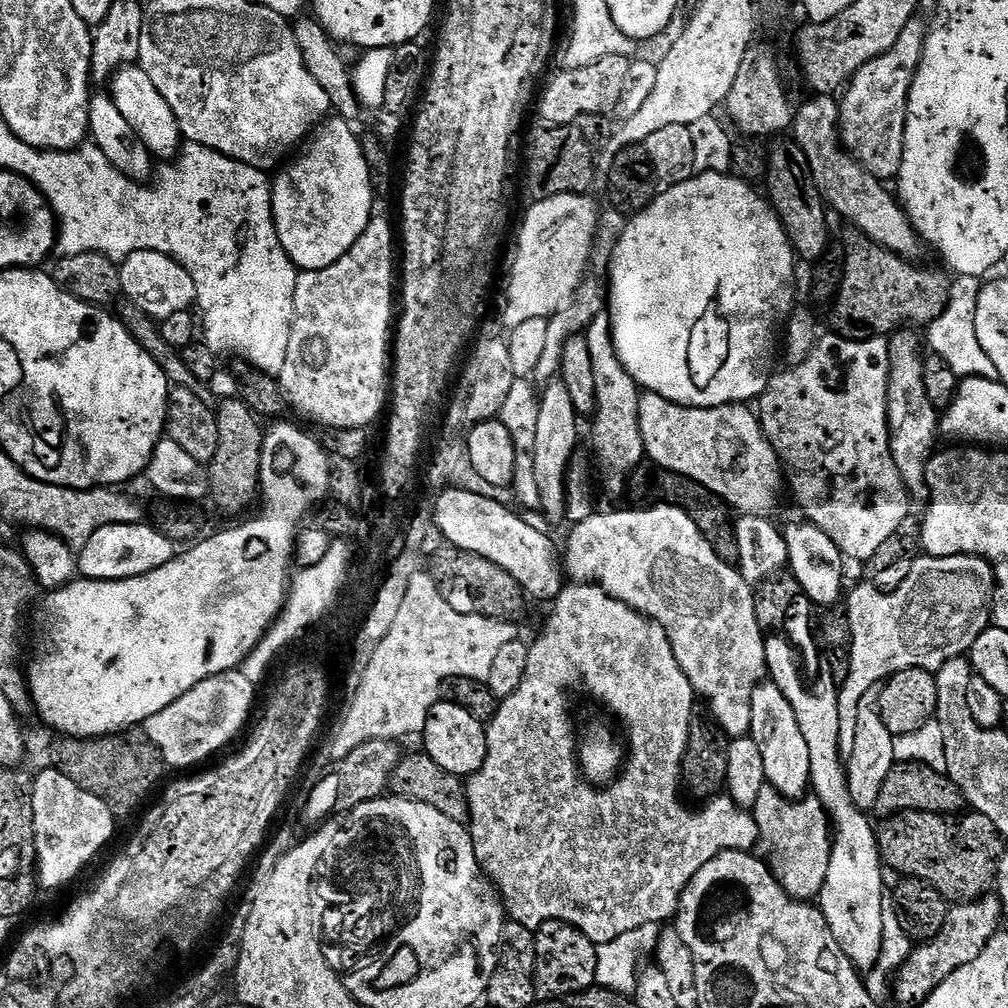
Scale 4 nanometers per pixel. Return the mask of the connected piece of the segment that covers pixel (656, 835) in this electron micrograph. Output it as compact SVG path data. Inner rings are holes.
M572 582L561 587L551 608L552 613L544 624L544 633L536 641L528 644L525 673L522 674L522 680L518 682L518 688L514 690L514 694L499 701L495 716L487 721L488 753L481 768L466 780L466 827L469 835L472 836L474 854L480 864L480 871L491 880L496 891L499 892L504 911L511 919L533 930L545 924L547 920L561 920L574 925L579 932L586 934L586 938L590 938L592 944L602 946L646 923L663 925L664 920L671 921L675 917L677 905L680 904L680 895L690 882L690 878L698 870L702 870L702 866L706 866L710 858L718 854L749 851L753 847L752 840L754 844L756 824L752 820L751 811L738 807L726 794L717 794L703 801L696 806L700 808L694 809L693 812L680 801L680 792L682 796L680 763L694 723L692 717L694 693L690 682L682 674L682 668L674 658L672 647L660 624L610 598L591 582ZM575 684L581 684L602 707L609 708L624 723L624 728L628 731L626 763L616 779L601 788L589 784L580 771L578 740L575 735L572 737L572 720L568 717L568 696L564 693L567 688L572 688Z

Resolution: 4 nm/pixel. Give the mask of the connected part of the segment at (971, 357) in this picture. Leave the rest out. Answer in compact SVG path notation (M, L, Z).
M972 275L956 276L950 283L948 288L948 299L945 302L944 310L941 315L932 321L927 327L928 340L926 336L926 344L931 349L929 351L939 357L940 360L946 362L950 366L950 370L958 378L967 378L969 376L979 376L985 373L986 369L991 367L989 356L982 350L977 340L976 327L974 326L974 314L977 312L977 300L980 293L982 282L979 277Z

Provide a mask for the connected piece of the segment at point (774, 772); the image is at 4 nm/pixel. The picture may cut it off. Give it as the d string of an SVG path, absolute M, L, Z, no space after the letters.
M761 682L756 687L752 695L750 718L750 735L754 746L758 746L758 754L762 756L762 770L767 787L773 788L787 800L803 800L812 782L810 750L806 747L806 738L802 738L802 730L798 730L793 707L790 702L786 702L786 696L778 690L776 684Z

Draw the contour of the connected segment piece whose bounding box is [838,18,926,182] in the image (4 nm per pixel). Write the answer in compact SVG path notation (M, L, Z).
M913 18L904 27L898 42L878 58L866 62L852 75L839 97L840 143L856 163L881 182L895 177L904 161L904 117L912 75L920 65L925 23Z

